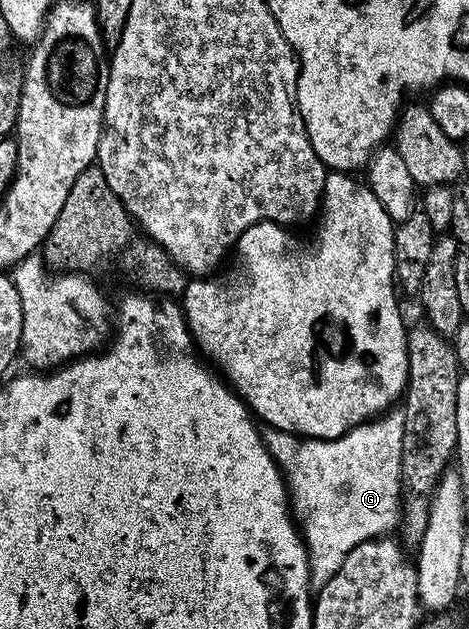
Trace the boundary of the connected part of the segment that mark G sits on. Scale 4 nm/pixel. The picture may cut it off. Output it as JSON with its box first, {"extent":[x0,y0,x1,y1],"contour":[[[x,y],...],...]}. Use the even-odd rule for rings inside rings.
{"extent":[264,412,404,587],"contour":[[[387,412],[373,421],[363,422],[361,426],[354,426],[346,434],[341,434],[339,438],[327,440],[324,438],[307,438],[297,434],[289,434],[283,430],[273,428],[267,429],[264,434],[264,441],[268,452],[273,456],[274,463],[278,465],[282,471],[282,477],[286,479],[286,488],[288,491],[288,501],[297,525],[300,527],[302,541],[306,544],[306,553],[310,556],[310,581],[315,587],[323,586],[328,580],[332,580],[332,576],[336,576],[336,572],[340,568],[340,564],[344,564],[344,556],[348,556],[348,552],[352,552],[352,548],[356,548],[356,544],[364,544],[373,538],[381,538],[389,535],[390,530],[399,525],[400,511],[402,508],[402,495],[404,487],[402,485],[402,437],[404,436],[404,428],[402,427],[402,414],[396,412]]]}

